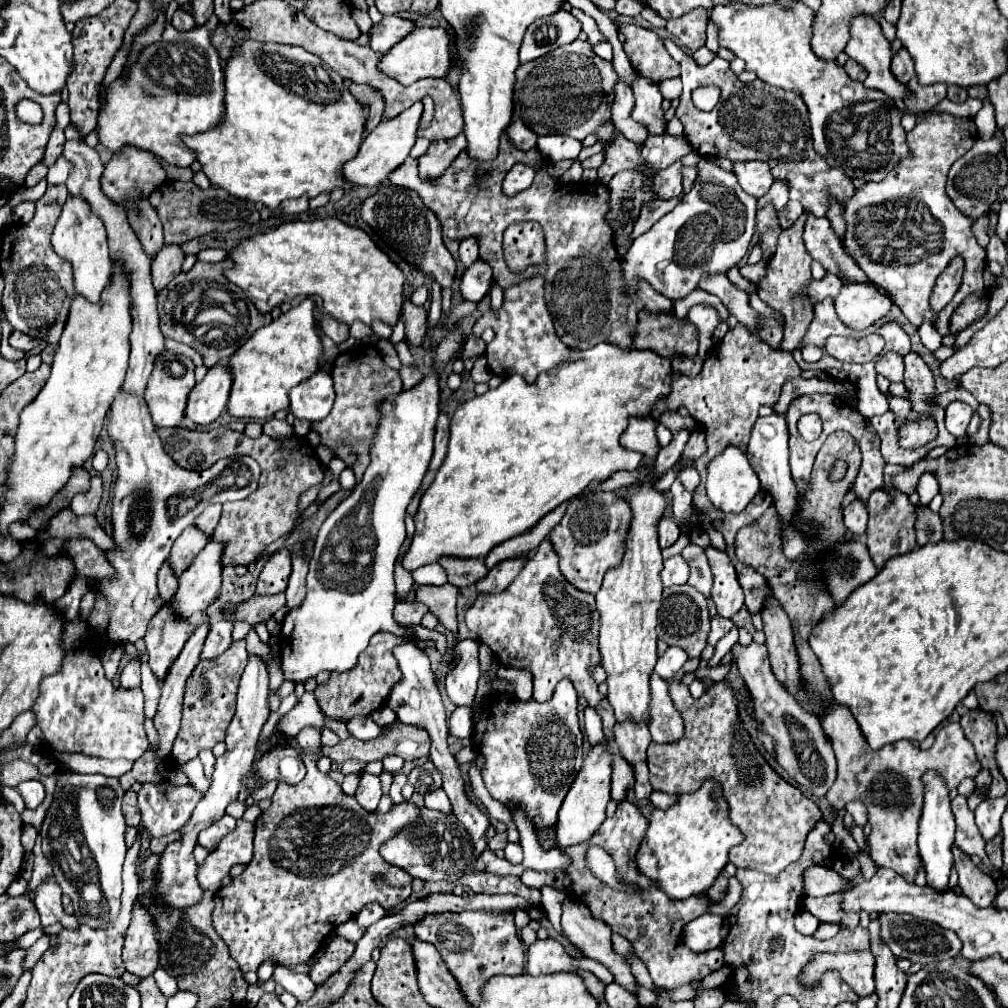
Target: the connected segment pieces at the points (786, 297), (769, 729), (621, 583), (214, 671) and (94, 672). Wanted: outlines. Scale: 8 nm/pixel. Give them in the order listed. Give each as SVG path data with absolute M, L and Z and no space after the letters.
M800 215L798 221L792 227L784 229L780 233L778 249L776 249L772 261L768 261L768 271L766 271L764 281L758 285L760 299L766 301L776 311L782 311L784 317L786 317L784 339L782 339L782 349L784 351L794 351L802 343L804 333L808 331L808 325L810 325L813 319L813 307L809 298L805 295L800 295L806 289L808 281L812 279L812 273L810 273L812 257L808 255L808 251L804 247L804 241L802 241L804 223L806 223L806 215Z
M736 643L732 647L732 653L736 657L738 671L744 677L754 701L754 719L760 723L762 733L774 739L776 761L786 769L786 773L798 785L812 791L814 797L826 795L826 791L832 787L836 779L836 759L834 759L832 745L820 727L818 717L800 709L794 697L776 681L764 645L752 643L748 647L742 647Z
M646 483L630 497L634 519L626 539L624 561L604 575L602 589L596 595L600 611L600 655L608 673L608 703L614 709L616 723L634 721L648 725L650 709L650 675L656 665L656 613L662 595L662 553L658 547L656 523L666 507L662 493Z
M234 641L228 651L224 651L220 657L212 661L200 659L194 673L188 677L184 703L182 703L182 727L174 741L172 753L168 755L168 763L172 763L172 767L182 767L188 761L192 761L198 755L198 751L212 749L218 741L224 741L226 729L236 709L234 705L236 705L238 681L244 671L246 659L248 659L248 651L244 641Z
M74 649L68 651L62 663L62 671L42 679L40 697L32 711L36 713L38 727L44 733L44 743L56 751L82 751L86 755L96 755L104 759L128 759L136 761L148 749L148 737L144 731L144 697L140 689L114 687L106 677L96 651Z

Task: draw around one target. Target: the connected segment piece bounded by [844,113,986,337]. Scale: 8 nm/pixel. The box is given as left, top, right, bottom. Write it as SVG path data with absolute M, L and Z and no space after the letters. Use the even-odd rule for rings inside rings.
M940 113L920 119L906 139L912 149L912 157L900 161L900 165L884 181L866 183L864 189L856 191L856 195L844 205L844 217L848 223L846 251L850 251L854 261L870 259L866 257L866 251L880 251L880 287L896 287L894 303L902 309L904 317L912 325L930 321L944 337L950 333L950 319L962 301L970 295L986 295L982 277L986 269L986 251L978 245L972 233L974 219L958 213L958 209L946 197L948 169L956 159L972 149L978 133L970 117ZM958 255L964 259L961 285L942 311L934 311L930 307L930 295L936 279Z

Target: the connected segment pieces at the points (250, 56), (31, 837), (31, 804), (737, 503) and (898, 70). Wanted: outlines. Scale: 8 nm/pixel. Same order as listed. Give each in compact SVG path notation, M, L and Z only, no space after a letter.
M244 41L240 45L240 49L234 49L234 57L224 65L224 77L226 77L226 121L220 129L208 131L208 133L200 133L200 135L192 135L192 137L182 137L184 143L188 145L188 149L198 153L198 161L202 163L202 171L206 173L206 177L210 179L212 185L226 189L230 195L240 197L240 199L248 199L254 203L262 203L264 207L268 207L270 211L274 211L282 201L286 199L298 199L298 197L316 197L320 193L330 193L332 189L340 187L354 187L350 181L344 179L342 167L346 161L350 161L352 157L356 157L358 147L362 143L362 133L364 133L364 117L368 117L368 105L360 105L350 91L344 85L344 79L330 71L326 65L322 65L320 57L308 53L302 47L292 47L292 45L274 45L274 43L260 43L260 41Z
M24 825L24 831L22 831L22 845L24 845L24 849L26 849L28 853L30 853L32 847L34 847L36 835L38 835L38 831L36 831L32 825Z
M24 781L18 785L18 791L28 809L36 809L44 801L44 785L40 781Z
M728 445L722 453L718 453L708 463L708 477L706 477L706 491L708 499L722 509L724 513L740 513L760 491L760 479L756 477L756 471L752 469L746 451L736 449L734 445Z
M904 47L892 57L892 73L902 83L908 83L916 75L914 73L914 61L912 61L912 57L908 55L908 51Z

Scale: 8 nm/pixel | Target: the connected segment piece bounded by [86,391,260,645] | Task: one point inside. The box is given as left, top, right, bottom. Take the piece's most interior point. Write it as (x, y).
(155, 500)

